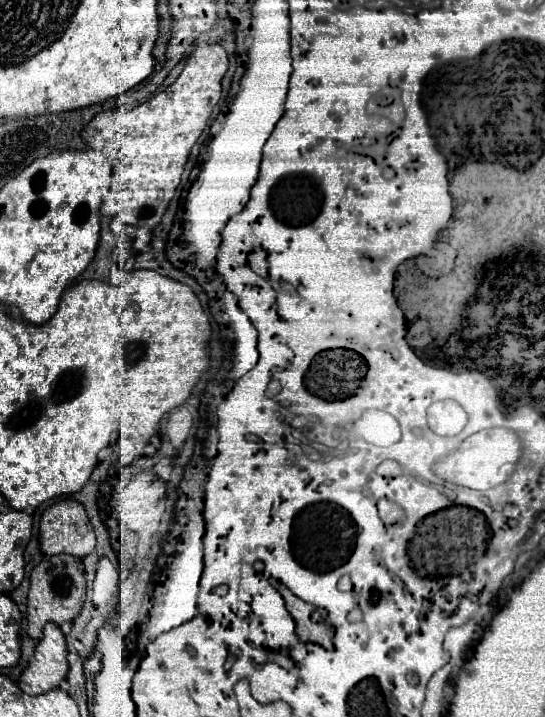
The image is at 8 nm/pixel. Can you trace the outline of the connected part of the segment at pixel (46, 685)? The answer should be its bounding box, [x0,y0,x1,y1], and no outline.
[19,623,69,695]

